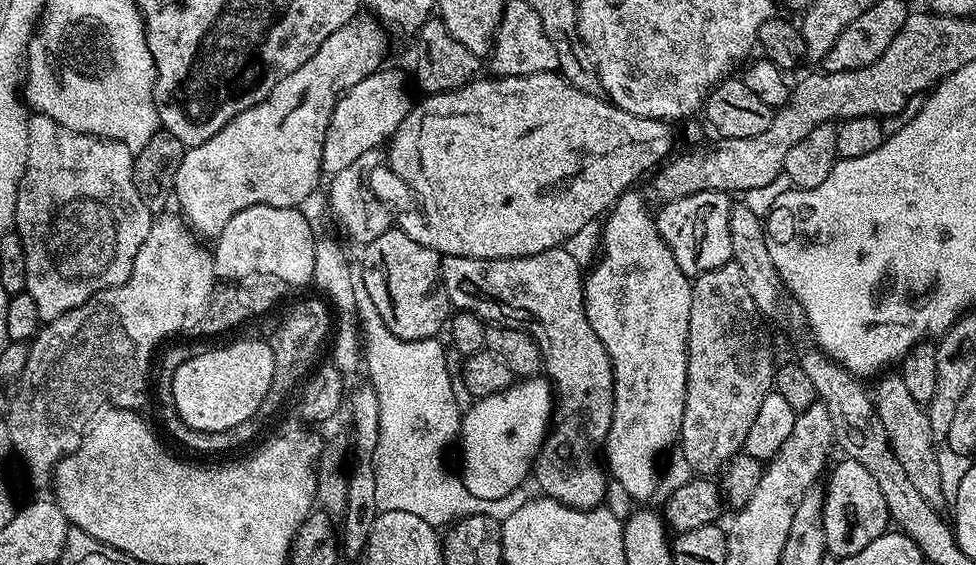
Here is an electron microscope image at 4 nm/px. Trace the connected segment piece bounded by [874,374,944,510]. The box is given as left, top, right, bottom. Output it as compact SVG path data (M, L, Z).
M884 374L875 381L876 392L874 388L874 403L878 410L878 418L882 418L882 426L886 429L886 438L890 442L890 446L894 450L894 458L898 458L898 463L906 470L910 482L918 489L918 494L922 494L922 498L926 498L926 502L930 502L930 506L934 509L943 509L944 504L944 472L940 469L940 460L936 457L937 441L932 439L932 431L930 430L930 418L928 417L925 405L919 404L914 398L914 394L910 394L910 389L906 387L903 375L888 376L892 374Z

